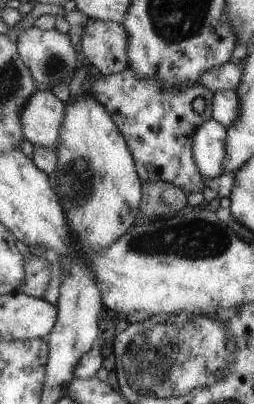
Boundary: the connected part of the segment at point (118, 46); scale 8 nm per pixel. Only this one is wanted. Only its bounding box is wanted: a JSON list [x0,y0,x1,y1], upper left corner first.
[80,18,129,74]

